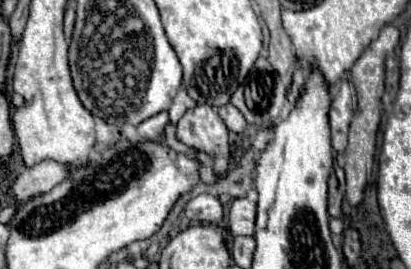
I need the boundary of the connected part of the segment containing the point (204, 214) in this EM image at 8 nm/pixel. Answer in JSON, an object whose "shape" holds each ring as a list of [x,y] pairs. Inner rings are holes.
{"shape":[[[202,193],[198,197],[192,197],[184,205],[184,215],[188,219],[200,221],[200,223],[220,223],[224,217],[224,209],[216,197]]]}

